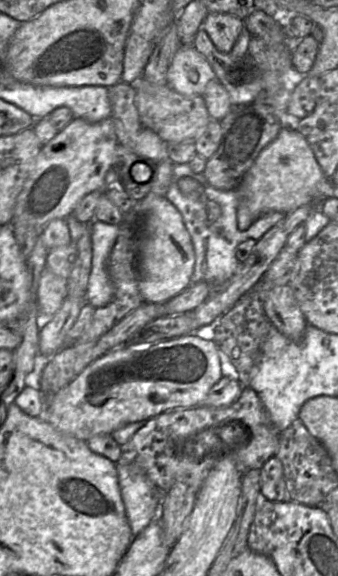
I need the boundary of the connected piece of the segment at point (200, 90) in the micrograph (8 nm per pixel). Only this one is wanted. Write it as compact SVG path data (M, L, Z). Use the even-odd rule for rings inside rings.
M192 44L181 45L167 72L168 84L183 95L203 95L207 84L216 78L210 63Z

